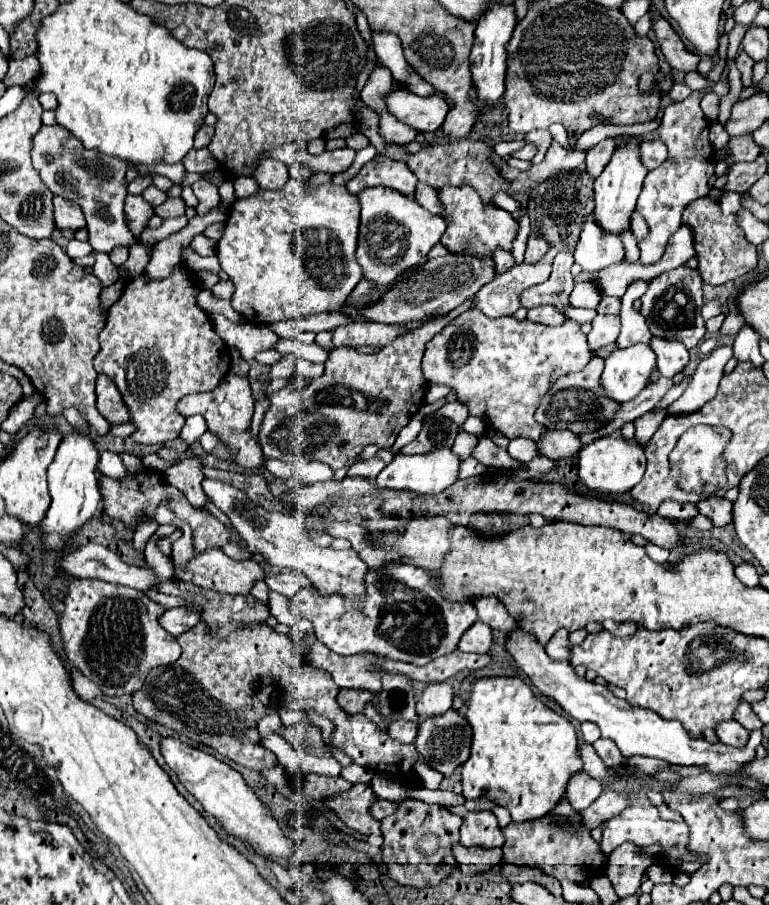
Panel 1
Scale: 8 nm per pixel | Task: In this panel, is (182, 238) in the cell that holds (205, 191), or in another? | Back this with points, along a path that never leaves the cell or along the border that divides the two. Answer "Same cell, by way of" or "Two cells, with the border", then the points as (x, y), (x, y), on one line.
Two cells, with the border (198, 215), (206, 215), (206, 213), (209, 213), (210, 211), (212, 211), (212, 209), (218, 207), (218, 205), (220, 205), (221, 202)

